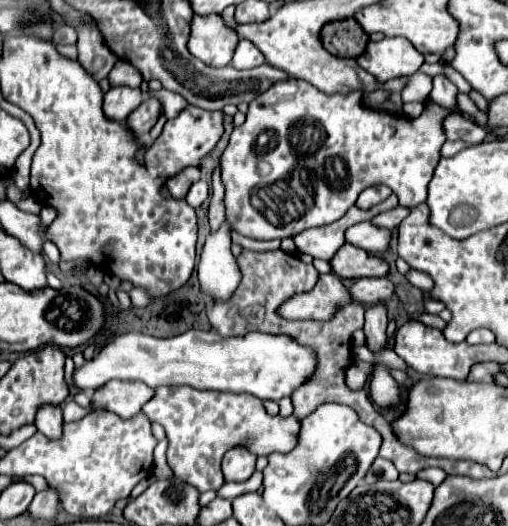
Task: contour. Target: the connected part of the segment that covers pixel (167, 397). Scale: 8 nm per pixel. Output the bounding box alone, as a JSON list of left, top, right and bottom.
[143,387,299,493]

